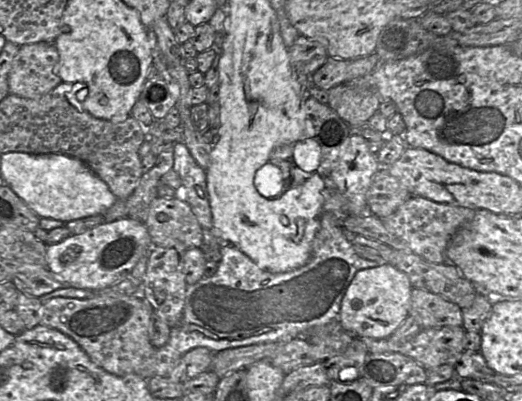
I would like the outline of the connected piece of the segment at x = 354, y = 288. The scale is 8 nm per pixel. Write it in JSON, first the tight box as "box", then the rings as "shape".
{"box":[338,263,412,338],"shape":[[[390,263],[360,270],[341,301],[338,321],[346,332],[359,338],[389,338],[410,315],[412,290],[409,277]]]}

